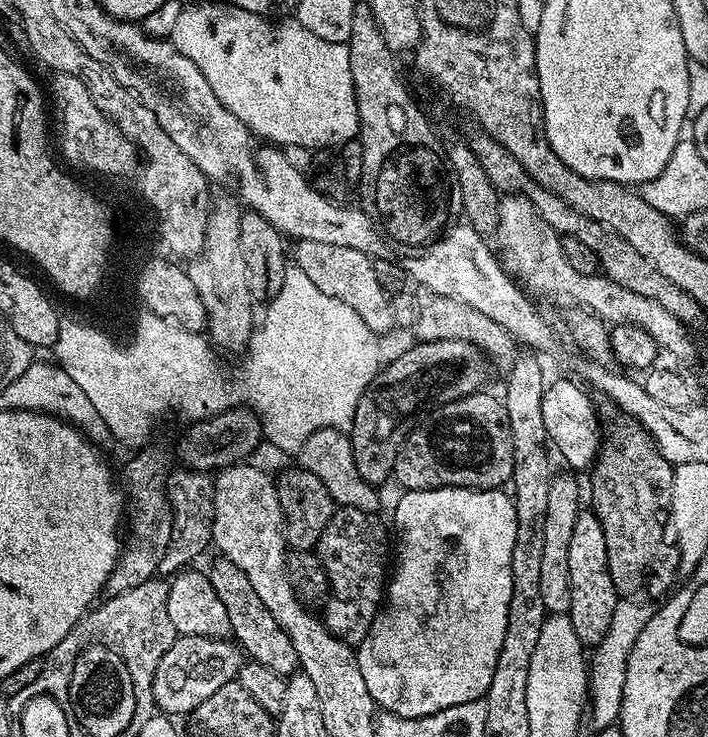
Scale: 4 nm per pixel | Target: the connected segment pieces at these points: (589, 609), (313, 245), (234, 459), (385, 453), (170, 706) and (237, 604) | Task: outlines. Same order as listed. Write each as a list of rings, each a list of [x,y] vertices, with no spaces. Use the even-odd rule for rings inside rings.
[[[581,510],[574,521],[574,535],[570,538],[570,554],[568,555],[570,570],[570,606],[567,615],[574,626],[574,634],[585,646],[595,646],[606,638],[606,630],[610,630],[610,618],[614,618],[618,593],[608,573],[608,555],[606,554],[606,534],[602,534],[602,522],[598,522],[595,512]]]
[[[297,240],[295,267],[302,270],[302,274],[306,274],[306,278],[310,278],[310,282],[314,282],[314,286],[318,286],[318,290],[322,290],[322,294],[330,294],[334,298],[338,298],[342,302],[346,302],[346,306],[350,306],[354,310],[354,314],[363,313],[367,317],[368,323],[375,326],[382,326],[388,320],[387,305],[384,304],[382,295],[383,289],[377,284],[374,266],[372,265],[373,257],[362,250],[350,250],[346,246],[334,246],[333,244],[319,244],[313,240]]]
[[[247,406],[238,408],[228,408],[224,412],[217,412],[209,415],[207,420],[197,420],[187,425],[188,433],[180,440],[180,456],[178,452],[178,460],[180,460],[185,469],[193,472],[211,473],[213,470],[221,468],[229,468],[232,464],[239,464],[247,461],[248,456],[255,450],[264,440],[264,428],[260,425],[260,418]]]
[[[465,340],[416,342],[404,354],[389,361],[362,394],[350,429],[358,474],[373,486],[380,486],[387,476],[389,479],[389,469],[393,467],[401,446],[412,429],[421,423],[419,412],[431,413],[452,400],[461,400],[463,396],[481,391],[487,385],[484,383],[490,369],[484,353]]]
[[[177,635],[170,650],[166,650],[166,654],[162,654],[162,658],[158,662],[158,670],[154,670],[152,693],[157,709],[169,718],[184,716],[187,712],[188,715],[195,713],[196,708],[202,706],[202,702],[206,702],[206,698],[210,698],[210,694],[214,694],[219,688],[239,677],[241,663],[241,649],[231,639],[214,636]]]
[[[220,558],[217,561],[212,572],[210,571],[210,579],[214,586],[214,594],[218,594],[222,606],[226,606],[226,618],[230,618],[231,635],[235,643],[251,659],[270,666],[270,670],[274,670],[277,676],[281,678],[291,676],[298,668],[294,642],[286,634],[286,630],[278,626],[270,610],[262,606],[262,598],[258,598],[258,594],[254,594],[254,586],[250,586],[250,578],[246,578],[246,574],[242,574],[242,570],[238,570],[238,566],[234,566],[229,560]]]

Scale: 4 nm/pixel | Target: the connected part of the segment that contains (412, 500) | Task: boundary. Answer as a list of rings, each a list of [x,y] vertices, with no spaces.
[[[427,488],[424,492],[413,492],[411,490],[403,493],[404,497],[396,504],[396,513],[393,514],[392,520],[396,523],[396,548],[394,544],[394,564],[396,560],[396,569],[391,569],[390,579],[386,584],[386,595],[382,601],[382,607],[376,613],[376,621],[370,626],[370,630],[366,634],[366,638],[355,649],[356,661],[358,662],[358,670],[362,670],[362,679],[366,681],[366,690],[370,694],[370,698],[385,713],[401,716],[404,720],[421,720],[423,716],[433,716],[439,712],[447,712],[449,710],[459,709],[461,706],[472,706],[479,701],[490,690],[490,682],[494,678],[494,666],[498,666],[498,654],[502,650],[502,638],[506,638],[506,618],[510,610],[510,590],[512,583],[510,582],[510,554],[514,554],[514,538],[516,537],[516,507],[512,504],[511,495],[507,491],[497,490],[494,488]]]

